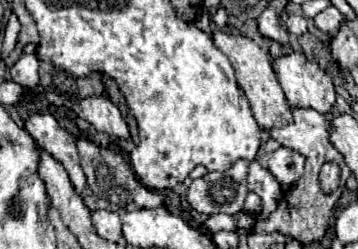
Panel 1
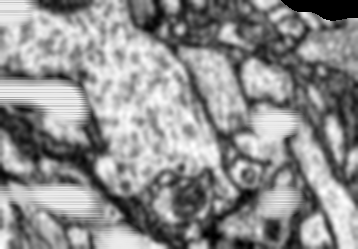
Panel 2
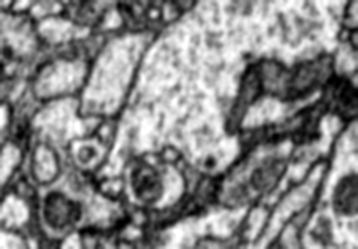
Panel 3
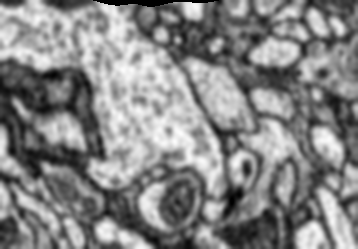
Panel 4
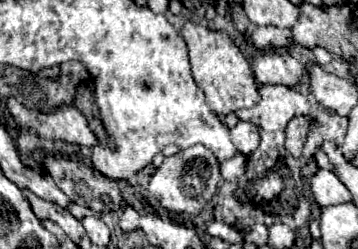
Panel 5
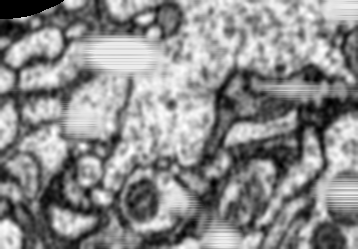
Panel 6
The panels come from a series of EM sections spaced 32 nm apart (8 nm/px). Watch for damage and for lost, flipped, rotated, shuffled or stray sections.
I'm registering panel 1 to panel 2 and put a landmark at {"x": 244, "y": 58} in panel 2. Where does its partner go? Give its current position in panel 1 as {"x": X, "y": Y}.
{"x": 284, "y": 60}

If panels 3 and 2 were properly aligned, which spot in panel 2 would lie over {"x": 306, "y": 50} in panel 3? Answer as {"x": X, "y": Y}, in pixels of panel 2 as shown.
{"x": 23, "y": 65}

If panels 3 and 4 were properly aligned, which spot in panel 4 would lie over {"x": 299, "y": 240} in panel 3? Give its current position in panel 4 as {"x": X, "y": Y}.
{"x": 32, "y": 242}

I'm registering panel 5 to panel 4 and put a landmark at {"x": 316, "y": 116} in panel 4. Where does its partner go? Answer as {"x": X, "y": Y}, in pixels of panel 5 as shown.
{"x": 323, "y": 70}

